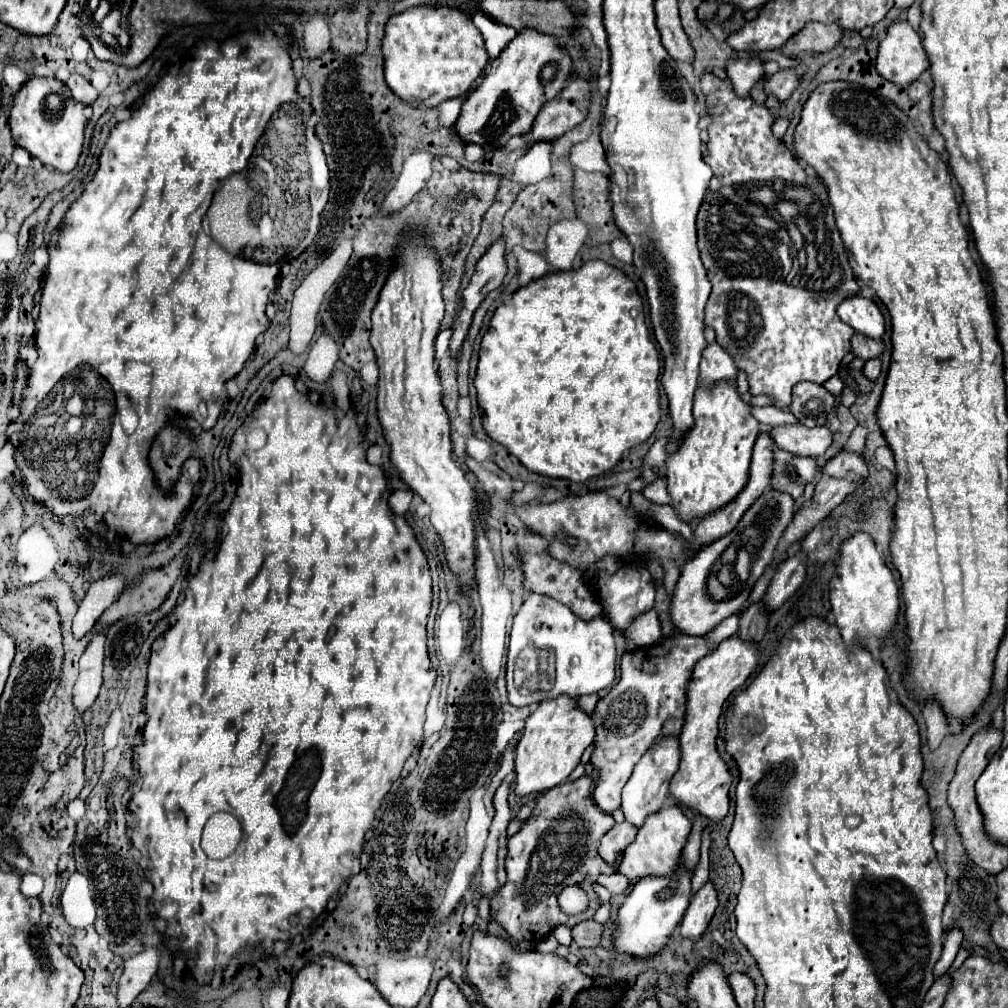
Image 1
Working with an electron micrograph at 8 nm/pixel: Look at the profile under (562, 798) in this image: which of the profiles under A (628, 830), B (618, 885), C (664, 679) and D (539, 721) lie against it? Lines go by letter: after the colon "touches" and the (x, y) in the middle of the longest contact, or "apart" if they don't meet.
A: touches (599, 853)
B: touches (606, 874)
C: touches (595, 801)
D: touches (553, 787)

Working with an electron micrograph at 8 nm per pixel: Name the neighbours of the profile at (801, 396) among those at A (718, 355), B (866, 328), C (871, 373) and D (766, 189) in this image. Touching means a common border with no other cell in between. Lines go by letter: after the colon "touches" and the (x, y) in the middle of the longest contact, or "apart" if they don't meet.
A: apart
B: apart
C: apart
D: touches (798, 383)

